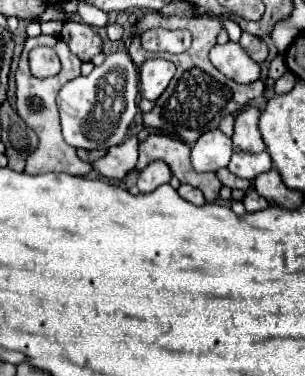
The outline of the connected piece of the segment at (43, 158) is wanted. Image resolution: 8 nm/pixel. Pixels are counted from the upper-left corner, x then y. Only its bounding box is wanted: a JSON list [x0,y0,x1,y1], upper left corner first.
[16,35,92,175]

